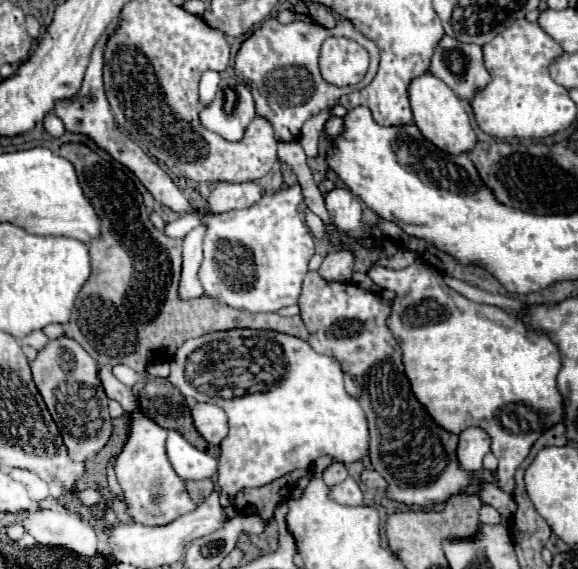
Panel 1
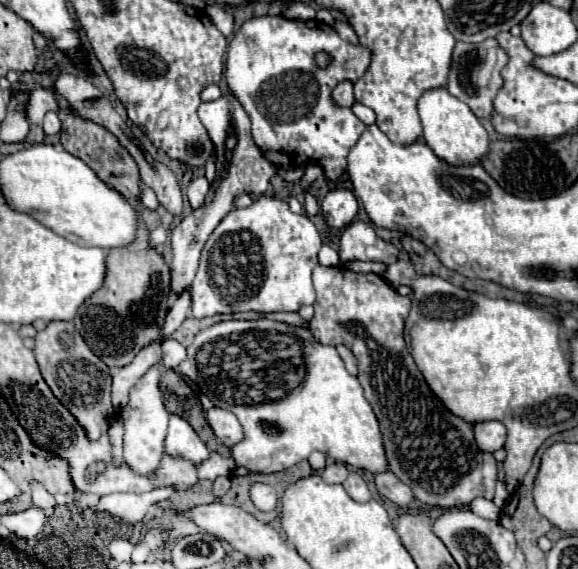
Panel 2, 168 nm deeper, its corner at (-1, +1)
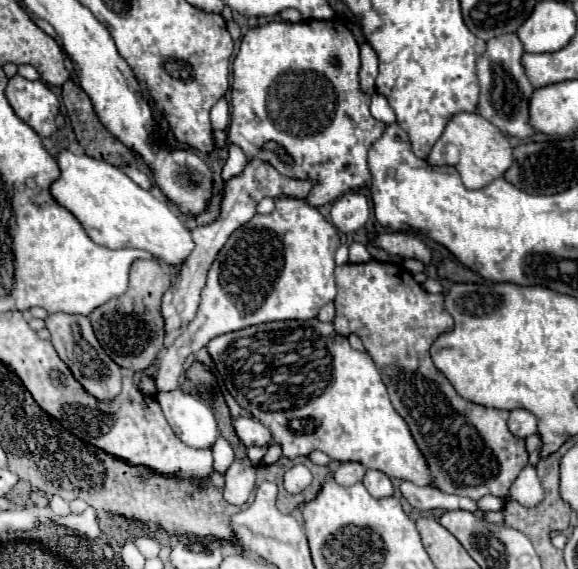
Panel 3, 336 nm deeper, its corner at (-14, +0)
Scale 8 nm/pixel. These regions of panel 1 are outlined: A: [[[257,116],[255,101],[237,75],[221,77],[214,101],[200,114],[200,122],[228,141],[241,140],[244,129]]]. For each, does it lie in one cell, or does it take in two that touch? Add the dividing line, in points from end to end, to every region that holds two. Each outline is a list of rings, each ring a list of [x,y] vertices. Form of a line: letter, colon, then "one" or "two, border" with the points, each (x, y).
A: one

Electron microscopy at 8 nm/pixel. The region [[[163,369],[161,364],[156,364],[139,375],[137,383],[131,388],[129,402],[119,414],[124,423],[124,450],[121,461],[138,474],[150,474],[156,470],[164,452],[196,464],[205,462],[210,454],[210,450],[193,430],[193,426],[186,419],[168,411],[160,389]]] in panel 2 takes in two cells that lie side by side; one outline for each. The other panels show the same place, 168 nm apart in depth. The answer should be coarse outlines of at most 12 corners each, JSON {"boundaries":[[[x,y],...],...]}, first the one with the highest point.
{"boundaries":[[[156,364],[139,375],[119,414],[121,461],[138,474],[156,470],[170,411]],[[169,414],[164,452],[202,463],[207,448],[193,426]]]}

